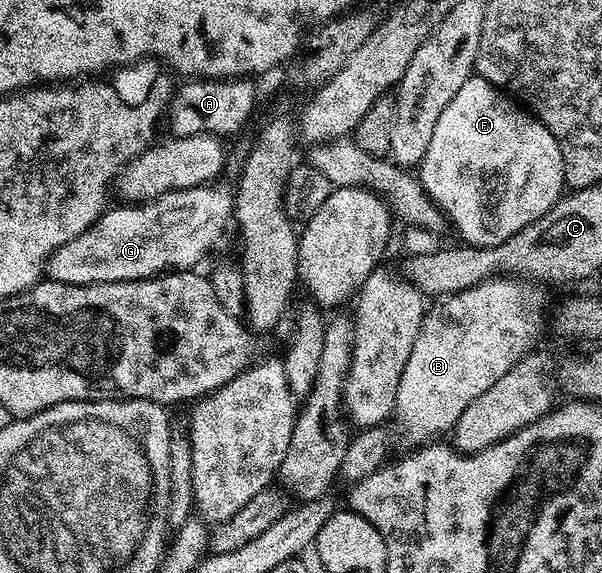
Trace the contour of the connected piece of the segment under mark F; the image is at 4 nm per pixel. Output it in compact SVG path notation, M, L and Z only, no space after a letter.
M476 73L463 81L459 93L455 93L447 109L443 109L435 124L435 133L431 133L431 145L427 145L419 178L423 189L433 198L451 227L465 238L462 240L468 246L475 248L494 247L515 237L515 233L527 225L539 223L561 200L567 187L559 141L555 141L549 130L528 110L518 106L502 88Z

